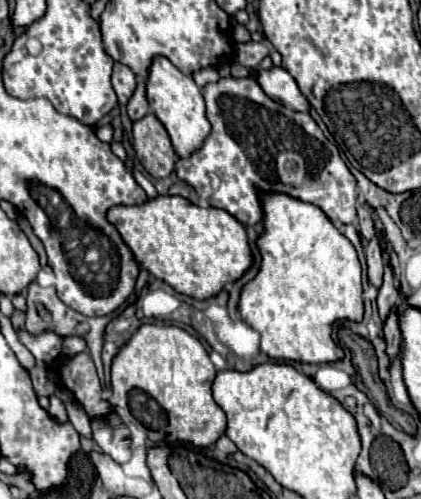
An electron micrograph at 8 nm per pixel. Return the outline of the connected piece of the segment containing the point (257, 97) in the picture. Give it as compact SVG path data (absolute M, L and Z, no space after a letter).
M254 77L246 79L220 79L218 83L208 83L202 89L206 101L206 115L212 123L212 133L206 137L202 149L198 149L188 159L178 159L176 175L178 179L192 185L202 201L212 207L226 209L244 225L258 225L264 217L260 193L284 193L298 201L312 203L324 211L332 223L352 223L356 221L356 177L346 167L340 151L330 143L322 129L316 125L310 113L296 113L284 105L276 105Z

